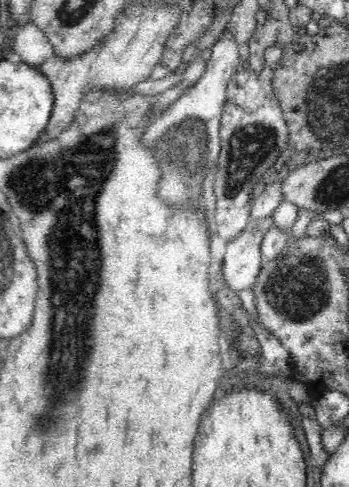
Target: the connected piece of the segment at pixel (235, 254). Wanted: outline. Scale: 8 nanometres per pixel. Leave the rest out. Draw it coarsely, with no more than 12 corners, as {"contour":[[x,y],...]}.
{"contour":[[250,223],[226,246],[223,283],[237,294],[256,285],[262,236]]}

